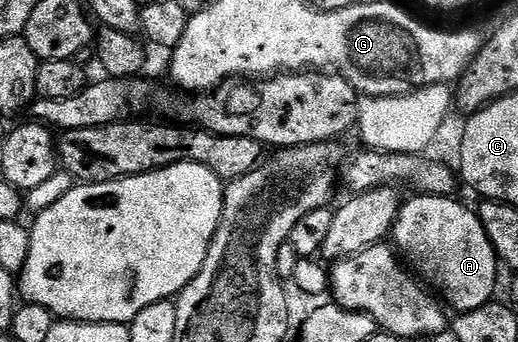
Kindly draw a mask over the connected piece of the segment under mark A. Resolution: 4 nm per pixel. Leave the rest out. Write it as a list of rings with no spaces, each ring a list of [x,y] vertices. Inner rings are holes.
[[[415,195],[414,199],[407,199],[398,212],[394,222],[392,242],[403,259],[427,282],[432,282],[440,291],[444,292],[443,299],[455,309],[457,313],[474,311],[484,307],[497,295],[498,270],[500,263],[492,242],[484,230],[483,222],[478,218],[475,209],[471,210],[458,202],[455,197],[440,197],[428,195]]]

